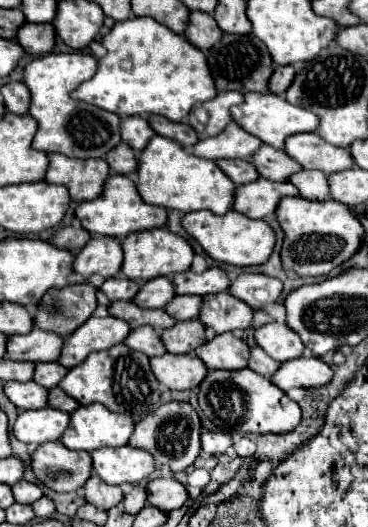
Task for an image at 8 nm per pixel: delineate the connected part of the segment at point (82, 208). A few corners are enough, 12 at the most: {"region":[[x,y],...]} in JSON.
{"region":[[112,173],[76,217],[90,233],[124,239],[166,227],[168,211],[138,201]]}

